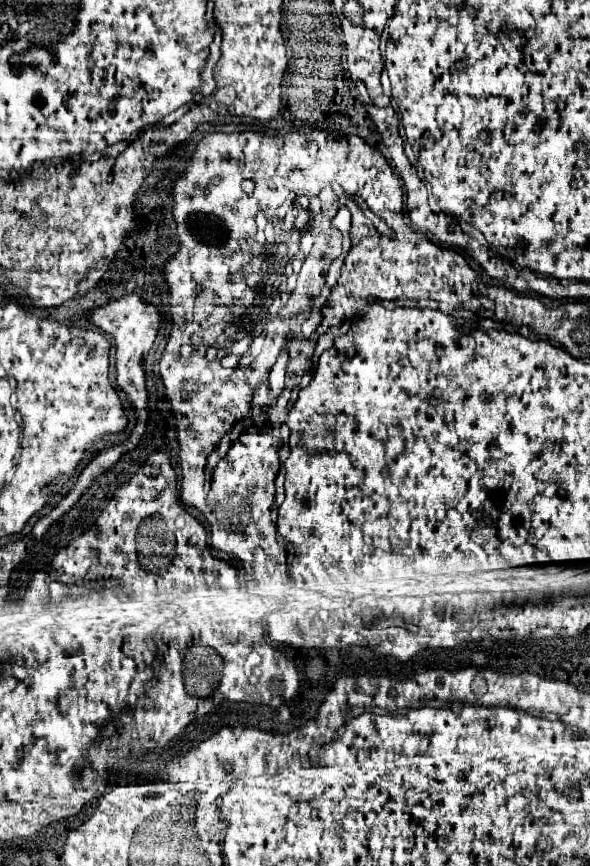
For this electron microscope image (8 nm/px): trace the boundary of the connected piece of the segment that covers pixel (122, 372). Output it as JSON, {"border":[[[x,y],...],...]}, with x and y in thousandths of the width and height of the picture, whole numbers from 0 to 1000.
{"border":[[[224,338],[200,348],[186,348],[176,355],[166,355],[153,361],[153,371],[163,378],[173,378],[176,385],[190,387],[197,391],[197,428],[200,428],[200,445],[217,456],[220,465],[231,468],[231,493],[237,505],[247,507],[247,468],[244,468],[244,452],[247,452],[247,426],[244,426],[244,410],[247,403],[258,401],[268,378],[271,378],[271,359],[247,350],[237,341]]]}

